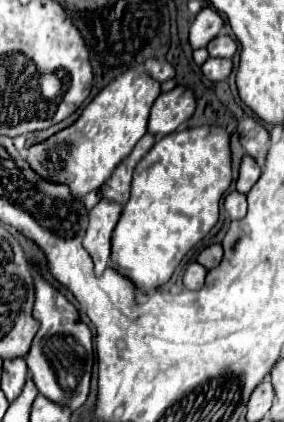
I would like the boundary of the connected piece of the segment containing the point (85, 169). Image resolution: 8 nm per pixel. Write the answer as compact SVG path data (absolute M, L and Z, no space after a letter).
M131 68L111 80L81 112L81 116L67 128L59 130L51 138L33 144L27 154L27 164L35 174L47 178L47 182L63 182L69 186L73 198L85 198L85 194L99 190L111 176L111 170L131 154L135 142L147 132L149 110L159 96L159 82L149 78L145 70Z

